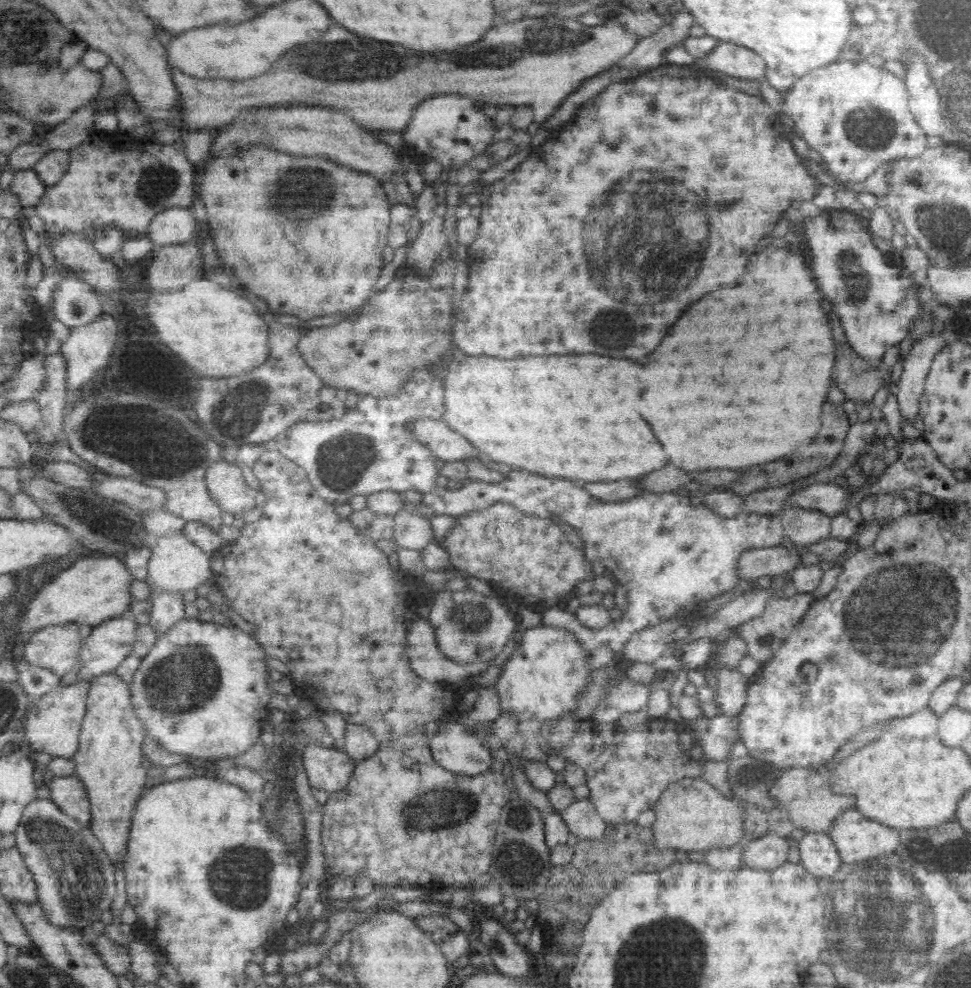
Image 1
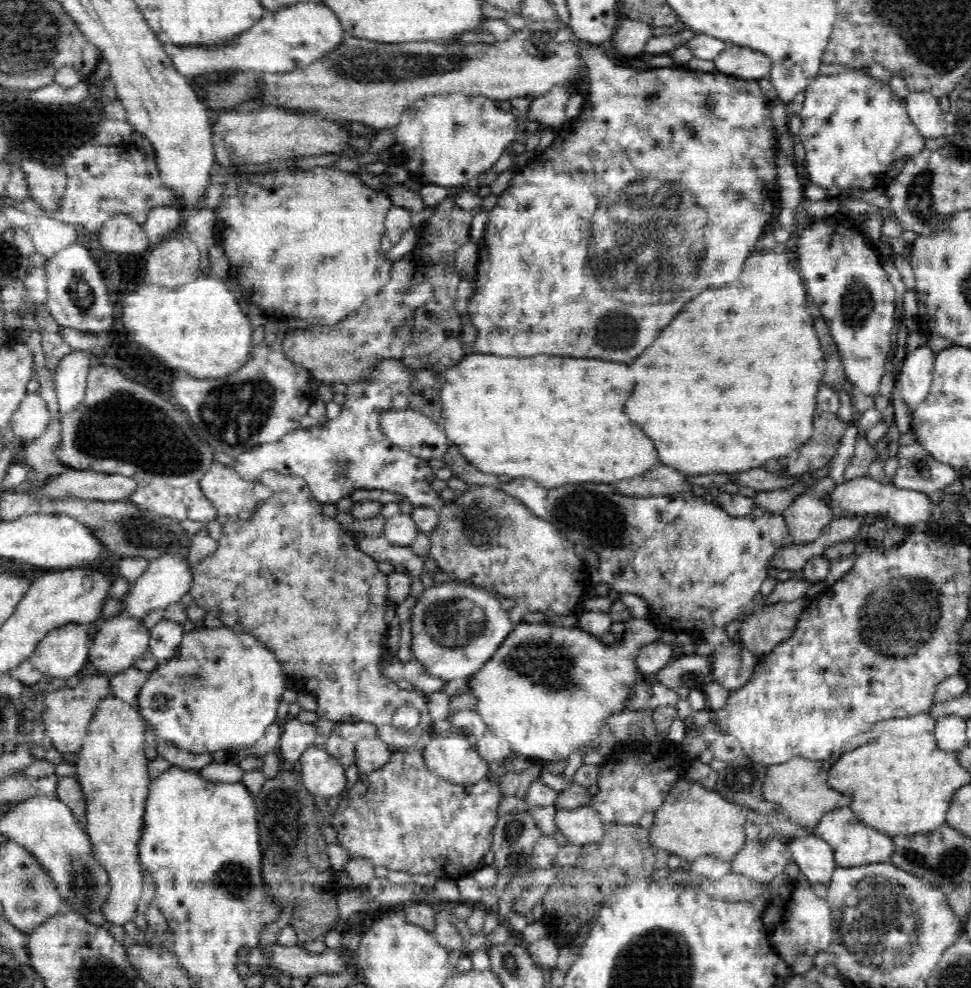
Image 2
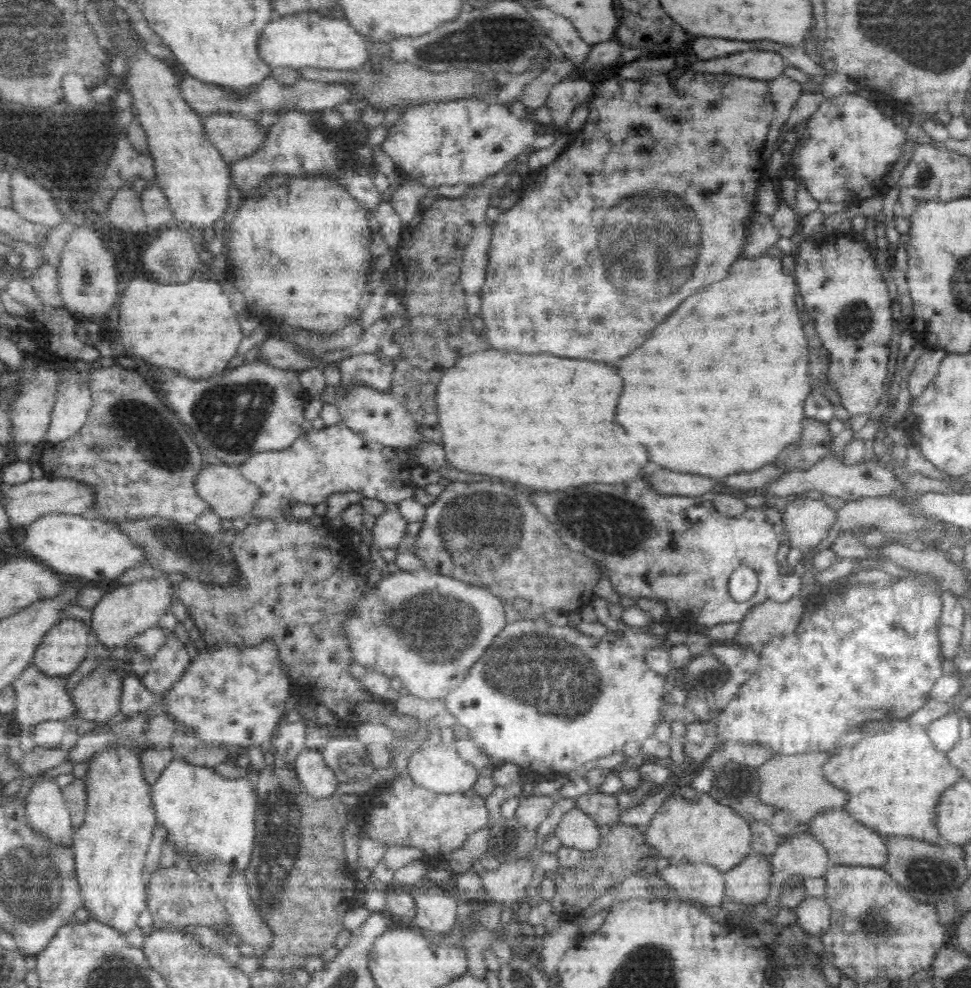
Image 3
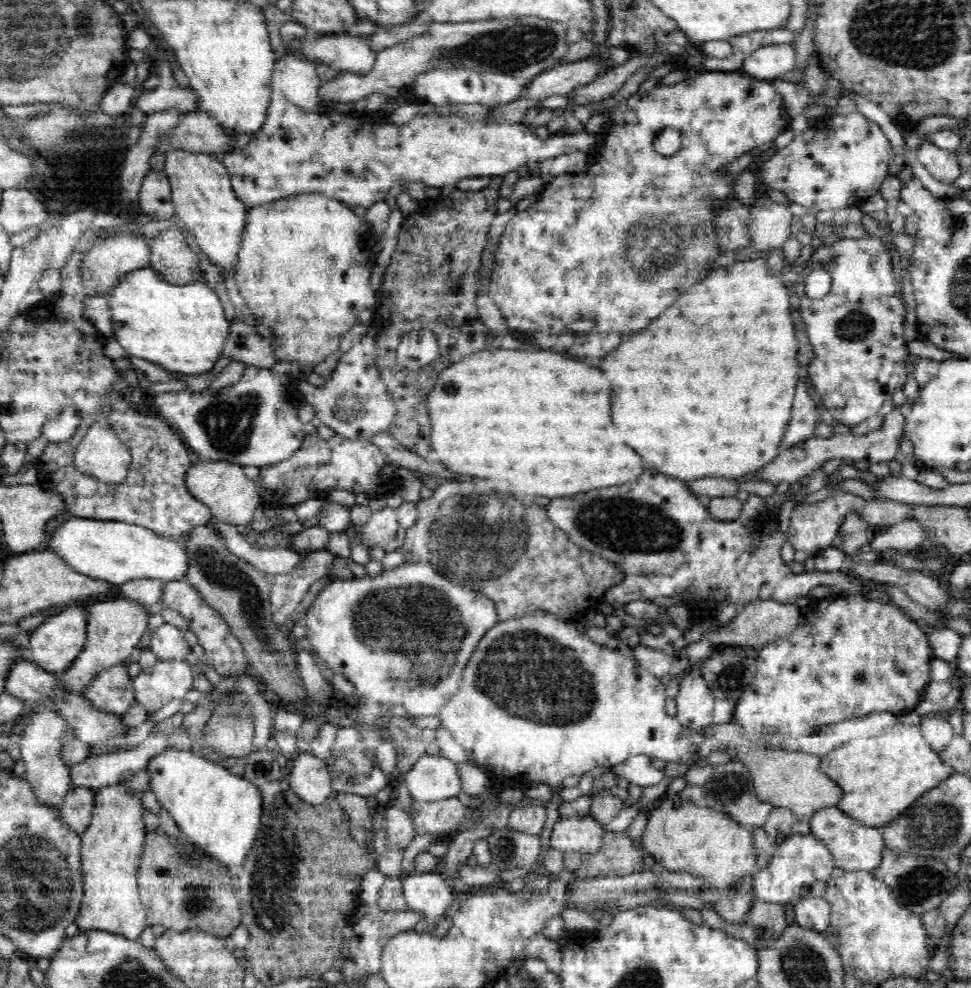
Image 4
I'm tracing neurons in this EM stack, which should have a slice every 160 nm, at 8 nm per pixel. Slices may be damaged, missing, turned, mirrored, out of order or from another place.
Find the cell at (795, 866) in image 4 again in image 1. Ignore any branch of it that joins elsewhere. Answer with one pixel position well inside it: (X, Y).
(818, 855)

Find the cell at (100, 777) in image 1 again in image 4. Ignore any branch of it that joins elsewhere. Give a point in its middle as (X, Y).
(113, 846)

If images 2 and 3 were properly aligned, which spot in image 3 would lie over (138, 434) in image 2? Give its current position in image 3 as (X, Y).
(138, 434)

